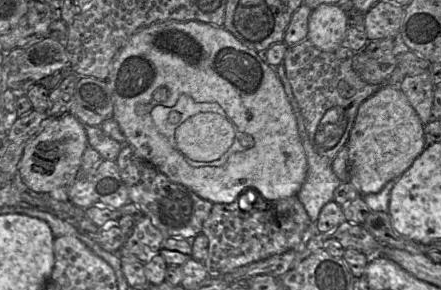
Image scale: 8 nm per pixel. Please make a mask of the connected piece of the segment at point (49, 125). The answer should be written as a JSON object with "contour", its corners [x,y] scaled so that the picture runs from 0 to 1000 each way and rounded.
{"contour":[[[161,390],[109,403],[84,462],[61,493],[41,566],[43,621],[84,666],[150,652],[181,600],[186,538],[200,507],[190,431]]]}

